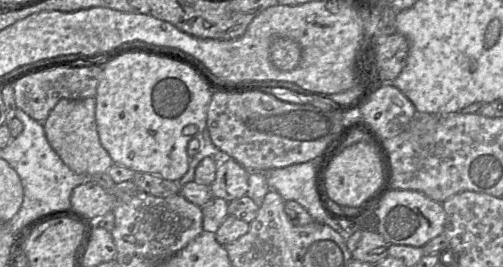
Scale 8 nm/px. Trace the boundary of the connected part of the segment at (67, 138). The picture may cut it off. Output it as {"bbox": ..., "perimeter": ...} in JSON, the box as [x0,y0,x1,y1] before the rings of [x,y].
{"bbox":[43,97,114,176],"perimeter":[[[94,97],[61,99],[43,122],[46,138],[51,147],[73,172],[81,176],[105,173],[114,164],[99,140],[95,107]]]}

